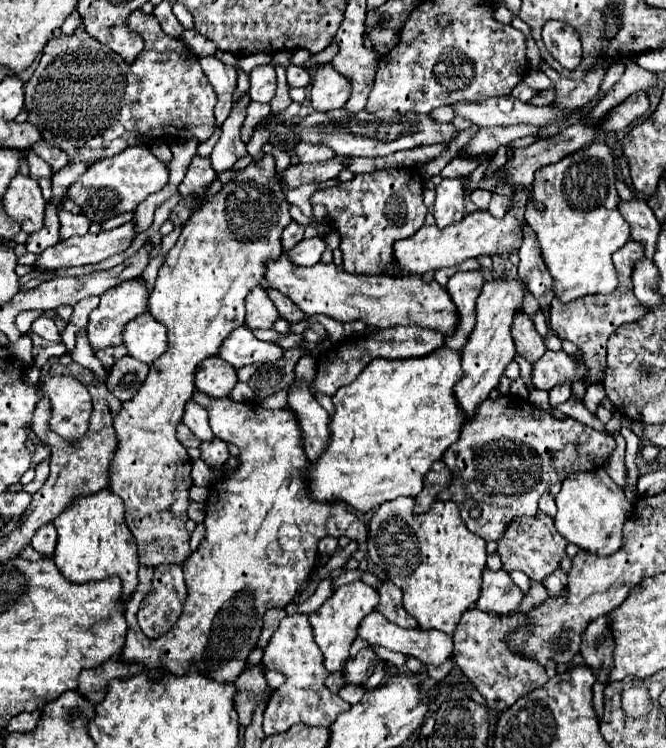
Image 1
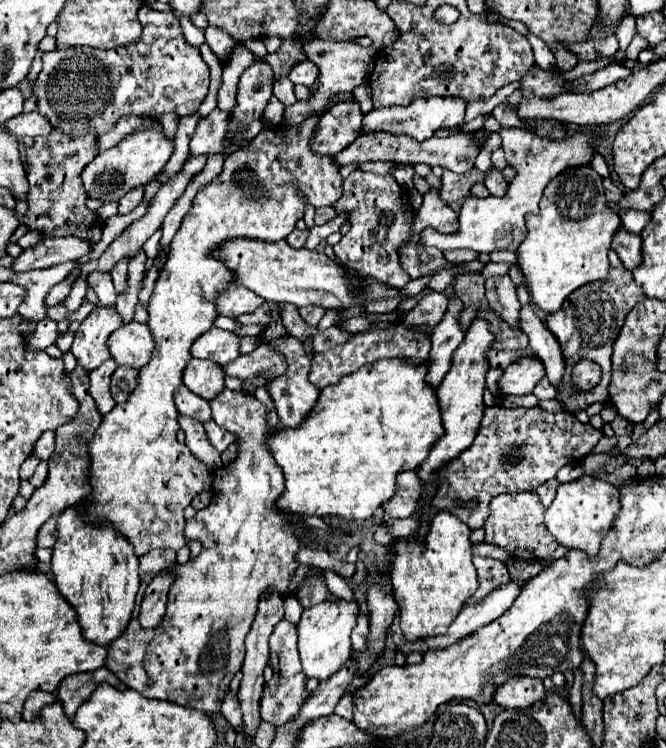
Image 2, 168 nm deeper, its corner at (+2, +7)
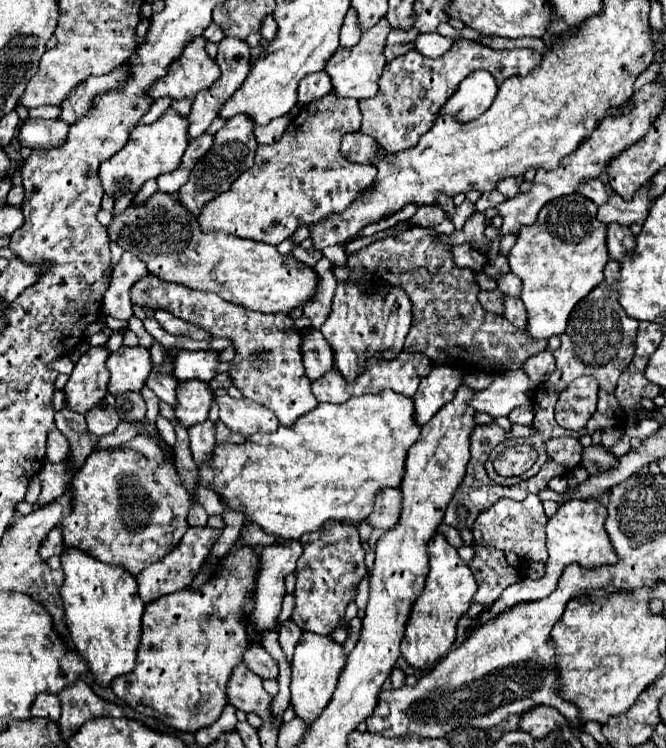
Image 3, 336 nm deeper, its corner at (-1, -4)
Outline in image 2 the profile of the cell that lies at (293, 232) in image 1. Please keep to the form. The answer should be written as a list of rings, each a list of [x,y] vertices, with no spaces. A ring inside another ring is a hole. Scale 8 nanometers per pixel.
[[[294,230],[294,232],[286,238],[286,242],[288,242],[292,248],[304,248],[306,238],[308,238],[308,230]]]

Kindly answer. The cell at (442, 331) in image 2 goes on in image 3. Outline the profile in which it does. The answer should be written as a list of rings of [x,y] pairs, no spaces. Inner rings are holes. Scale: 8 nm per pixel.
[[[435,365],[419,385],[415,401],[415,421],[427,423],[445,403],[449,403],[461,385],[461,373],[449,365]]]

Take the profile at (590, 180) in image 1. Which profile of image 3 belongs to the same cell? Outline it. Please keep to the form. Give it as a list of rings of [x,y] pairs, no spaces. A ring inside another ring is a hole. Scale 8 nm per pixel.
[[[581,193],[549,201],[539,211],[537,223],[521,227],[517,243],[509,251],[511,271],[523,281],[521,301],[529,311],[527,333],[533,339],[561,335],[573,307],[603,283],[607,261],[607,225],[597,219],[597,205]]]

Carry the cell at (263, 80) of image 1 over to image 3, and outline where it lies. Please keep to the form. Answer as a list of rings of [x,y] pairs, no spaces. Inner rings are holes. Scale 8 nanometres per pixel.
[[[235,115],[233,119],[227,121],[227,125],[223,129],[219,129],[215,133],[215,143],[213,147],[207,151],[207,155],[203,155],[199,159],[199,163],[195,165],[195,169],[191,171],[189,181],[179,189],[179,201],[181,205],[191,213],[191,215],[199,215],[201,207],[211,201],[215,195],[227,191],[227,187],[245,171],[253,165],[253,157],[255,157],[255,149],[257,149],[257,139],[253,135],[255,123],[251,117],[247,115]]]

